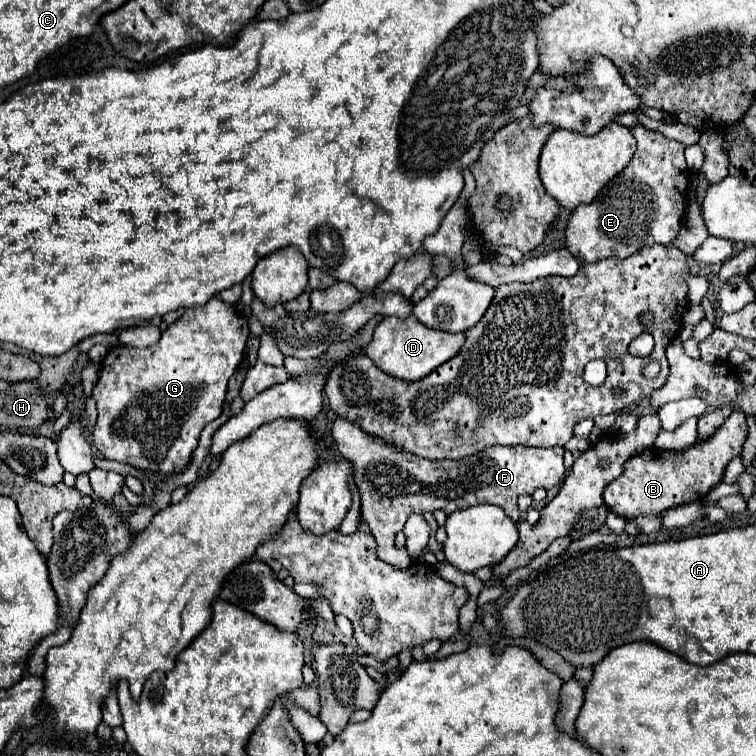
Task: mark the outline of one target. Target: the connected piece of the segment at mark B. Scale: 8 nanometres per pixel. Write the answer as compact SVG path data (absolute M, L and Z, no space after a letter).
M733 412L713 436L693 444L687 450L665 452L647 448L641 454L629 458L623 466L623 474L613 480L603 492L607 508L623 518L635 518L641 514L657 514L673 506L701 500L711 488L721 482L727 462L741 454L743 442L747 440L745 420L747 418L743 412Z

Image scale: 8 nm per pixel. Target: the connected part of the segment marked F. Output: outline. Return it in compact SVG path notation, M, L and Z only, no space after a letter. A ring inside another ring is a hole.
M337 418L333 422L331 428L331 436L337 444L339 454L351 462L353 466L353 480L361 492L363 498L363 520L369 524L371 534L377 540L379 546L379 558L397 566L397 568L407 568L411 564L409 552L405 548L397 548L395 546L395 536L403 530L407 516L413 512L435 512L435 510L443 510L447 514L455 512L455 510L463 510L475 504L497 504L505 510L507 516L511 516L515 522L519 518L519 510L517 510L517 498L521 494L533 494L537 488L553 488L557 484L561 484L565 476L566 470L563 463L564 448L527 448L527 446L491 446L485 448L483 452L463 458L463 460L441 460L441 462L431 462L425 460L417 454L405 452L381 438L373 438L369 434L365 434L357 424L345 420L345 418Z

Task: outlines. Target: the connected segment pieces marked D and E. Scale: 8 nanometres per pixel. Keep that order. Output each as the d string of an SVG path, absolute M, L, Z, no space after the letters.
M411 314L409 320L385 318L383 322L379 322L373 332L373 340L365 348L365 354L385 374L405 382L417 382L425 378L429 372L433 372L437 366L441 366L443 362L451 360L461 350L463 344L465 344L465 334L445 334L445 332L427 328L421 322L417 322L417 318L413 318Z
M641 124L633 136L637 150L629 166L621 170L591 204L577 206L567 220L565 246L579 264L593 264L603 258L627 258L643 246L673 244L673 238L681 230L689 190L689 168L683 156L685 146Z

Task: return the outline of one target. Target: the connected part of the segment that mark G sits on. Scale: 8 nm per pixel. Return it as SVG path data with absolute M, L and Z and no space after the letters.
M213 296L203 306L189 308L175 324L171 324L161 340L149 348L115 346L109 350L101 366L99 382L93 388L97 402L97 424L93 428L95 448L109 460L131 464L153 472L181 472L191 460L199 444L201 430L223 412L227 382L243 360L243 350L249 338L249 322L233 306Z

